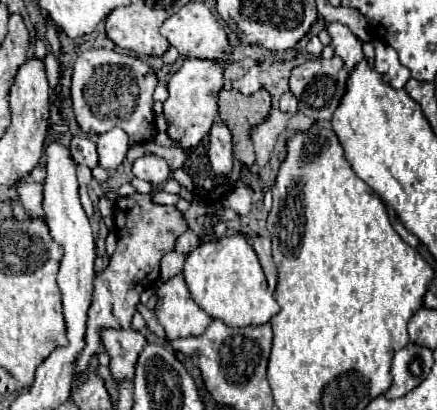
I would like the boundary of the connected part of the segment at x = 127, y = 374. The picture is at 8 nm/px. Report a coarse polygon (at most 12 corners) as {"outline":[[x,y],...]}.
{"outline":[[101,329],[117,385],[135,377],[147,339],[133,329]]}

